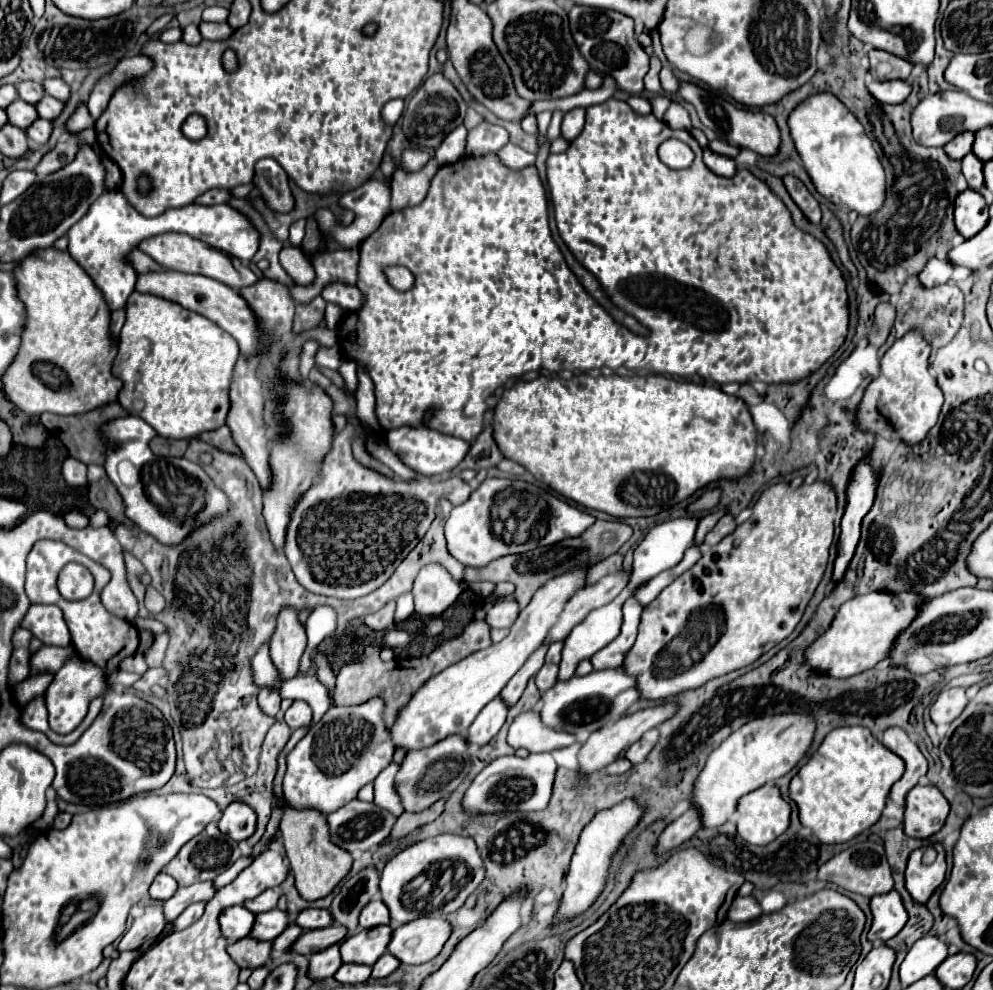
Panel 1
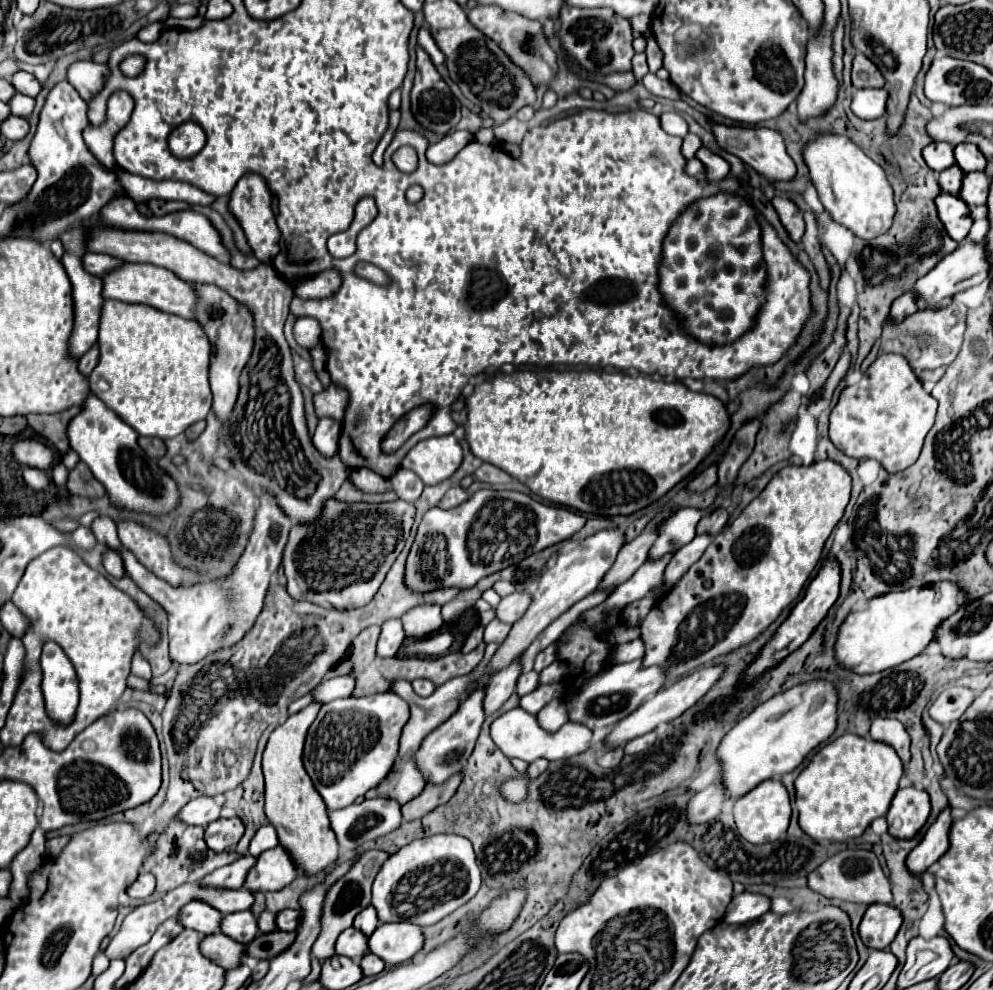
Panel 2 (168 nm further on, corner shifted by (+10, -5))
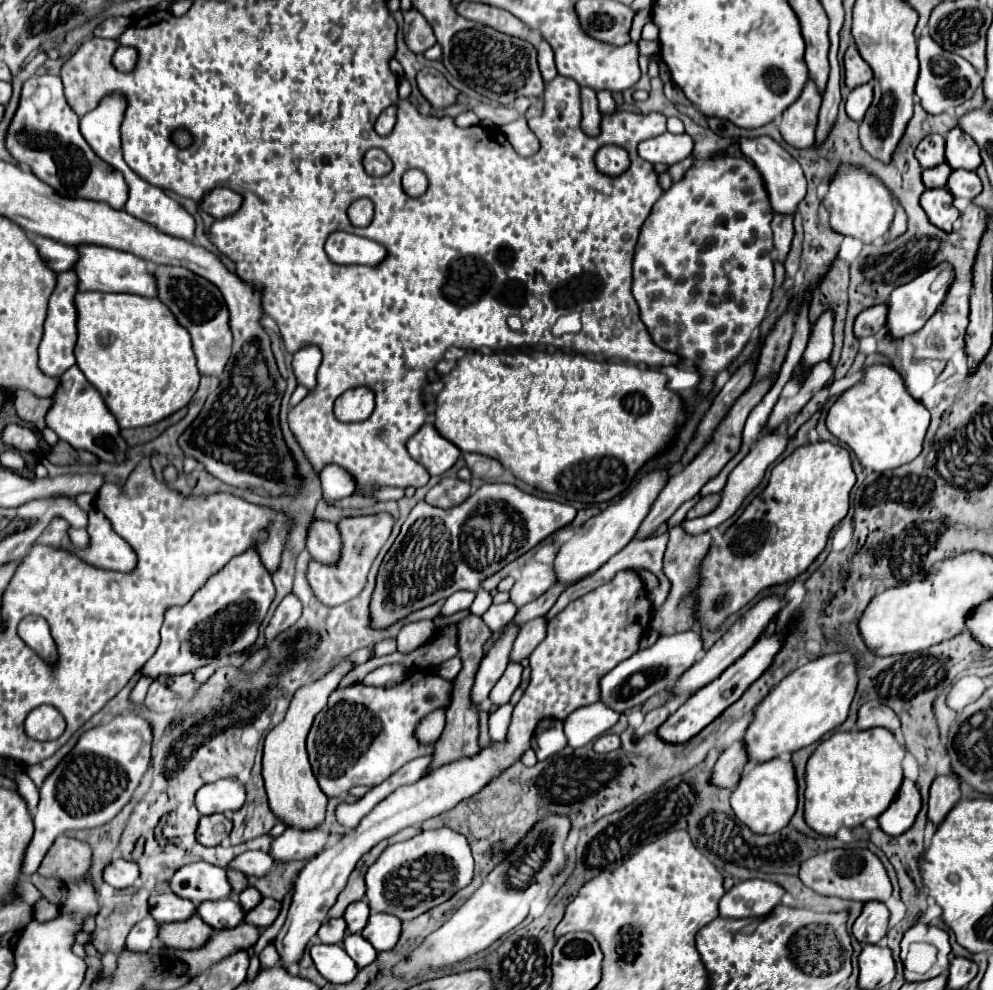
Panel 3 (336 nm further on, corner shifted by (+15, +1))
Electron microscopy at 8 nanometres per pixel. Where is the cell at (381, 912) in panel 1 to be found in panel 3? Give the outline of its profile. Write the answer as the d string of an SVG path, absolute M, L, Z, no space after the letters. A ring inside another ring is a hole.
M357 900L357 902L351 902L343 914L343 920L347 922L347 930L351 934L355 932L361 932L369 920L369 906L365 900Z

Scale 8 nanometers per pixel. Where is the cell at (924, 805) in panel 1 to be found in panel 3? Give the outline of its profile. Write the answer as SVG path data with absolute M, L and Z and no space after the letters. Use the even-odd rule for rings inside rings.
M905 778L903 784L899 786L891 806L877 818L879 828L885 834L891 834L891 836L907 832L911 828L911 824L915 822L915 816L917 816L919 808L921 808L919 790L911 780Z

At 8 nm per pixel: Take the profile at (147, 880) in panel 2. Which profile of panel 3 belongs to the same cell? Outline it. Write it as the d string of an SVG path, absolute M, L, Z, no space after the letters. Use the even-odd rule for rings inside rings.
M111 860L103 870L103 880L113 888L129 888L137 882L139 868L127 860Z

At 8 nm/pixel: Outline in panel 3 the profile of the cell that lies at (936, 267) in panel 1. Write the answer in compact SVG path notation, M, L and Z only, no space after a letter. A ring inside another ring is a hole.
M879 304L879 306L873 306L865 312L861 312L855 318L855 326L853 326L855 336L865 338L865 336L877 334L885 326L885 318L887 318L887 306L885 304Z

